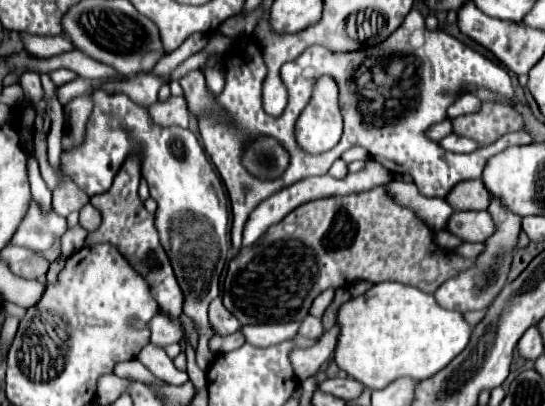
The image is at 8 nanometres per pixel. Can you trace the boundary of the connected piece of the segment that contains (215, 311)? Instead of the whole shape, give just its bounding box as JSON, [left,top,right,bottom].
[209,297,241,335]

